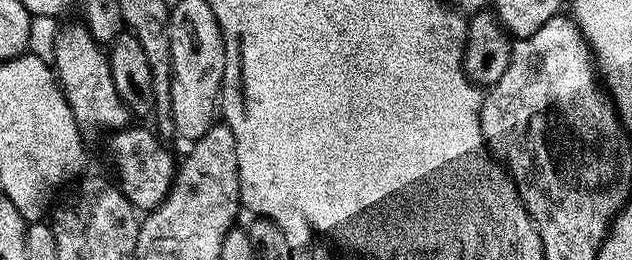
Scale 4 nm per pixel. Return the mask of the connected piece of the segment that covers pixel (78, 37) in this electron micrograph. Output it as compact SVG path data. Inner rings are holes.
M76 22L69 28L61 30L52 56L56 79L60 87L64 89L64 96L68 100L77 124L85 129L119 130L129 123L128 107L118 96L118 90L114 90L114 78L110 78L108 53L101 45L97 44L83 23ZM54 59L56 59L56 64Z

